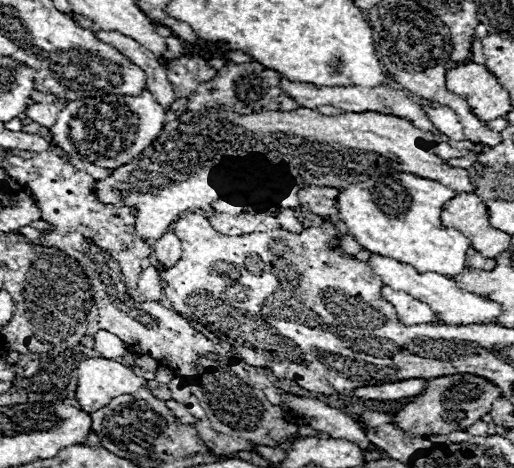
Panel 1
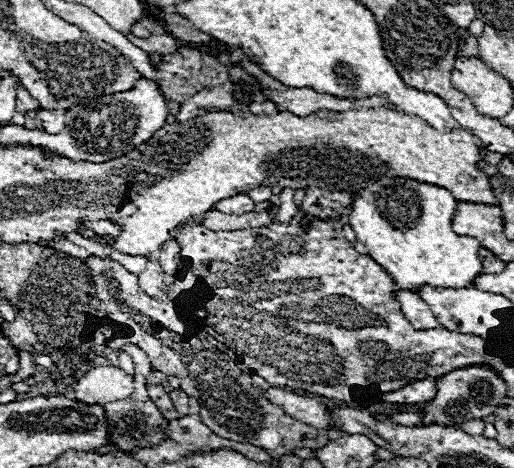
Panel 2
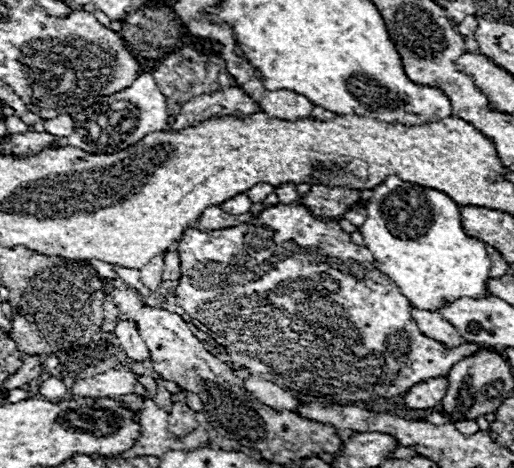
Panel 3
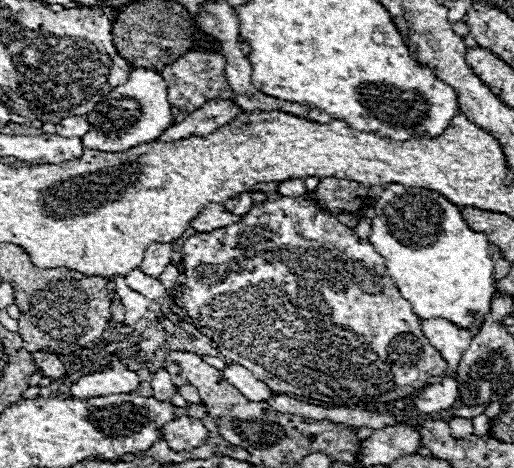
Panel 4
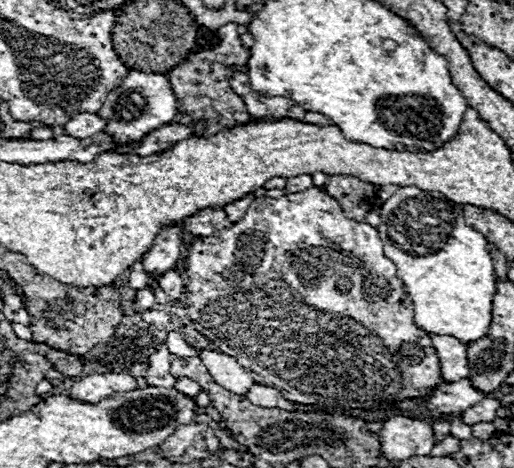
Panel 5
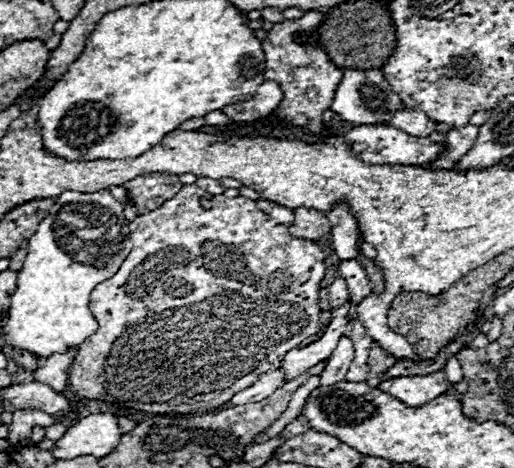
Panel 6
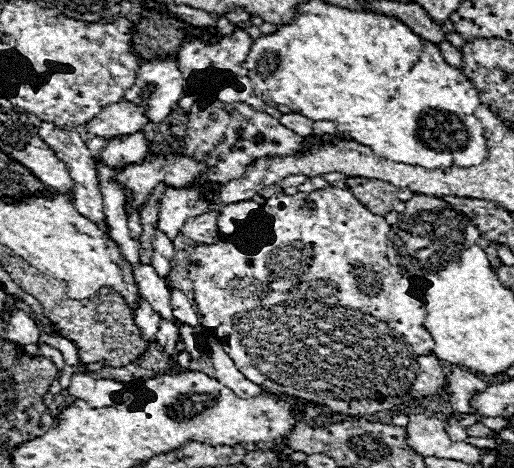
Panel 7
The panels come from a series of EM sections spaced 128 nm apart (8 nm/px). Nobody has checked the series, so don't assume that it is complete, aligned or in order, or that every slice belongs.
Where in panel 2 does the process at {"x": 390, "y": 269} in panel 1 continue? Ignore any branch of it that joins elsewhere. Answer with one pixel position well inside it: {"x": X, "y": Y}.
{"x": 471, "y": 311}

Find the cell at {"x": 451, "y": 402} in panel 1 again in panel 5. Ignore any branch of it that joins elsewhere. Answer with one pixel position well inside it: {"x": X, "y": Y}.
{"x": 492, "y": 358}

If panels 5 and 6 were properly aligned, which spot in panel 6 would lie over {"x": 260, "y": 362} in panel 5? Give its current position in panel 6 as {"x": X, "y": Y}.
{"x": 253, "y": 362}

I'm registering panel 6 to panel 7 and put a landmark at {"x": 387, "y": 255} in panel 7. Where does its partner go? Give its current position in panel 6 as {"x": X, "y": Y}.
{"x": 126, "y": 255}

